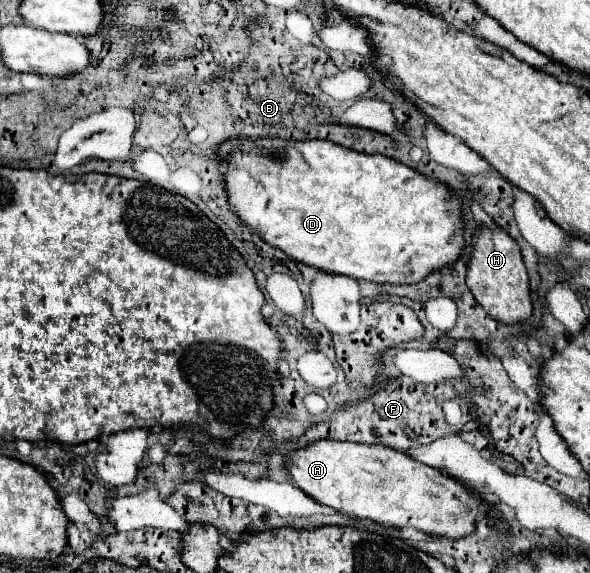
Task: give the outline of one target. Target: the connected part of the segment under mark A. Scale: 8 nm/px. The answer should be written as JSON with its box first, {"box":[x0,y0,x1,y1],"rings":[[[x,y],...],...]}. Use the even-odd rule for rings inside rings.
{"box":[285,438,491,538],"rings":[[[325,438],[285,454],[285,470],[289,472],[293,484],[301,488],[307,496],[311,496],[317,504],[331,506],[337,512],[353,518],[367,518],[367,520],[375,520],[379,524],[387,524],[395,528],[413,526],[425,534],[463,538],[475,530],[477,514],[491,512],[491,506],[477,502],[461,482],[453,480],[451,476],[445,476],[443,472],[431,466],[415,462],[407,454],[387,446],[373,446],[373,444],[361,444],[361,442],[337,442],[337,440]]]}

